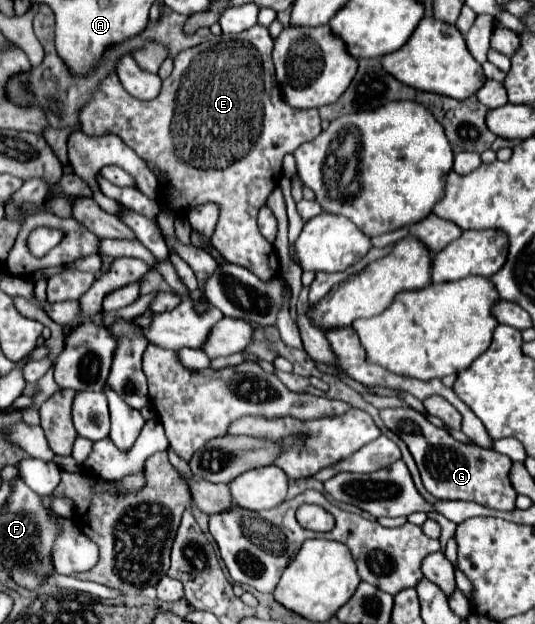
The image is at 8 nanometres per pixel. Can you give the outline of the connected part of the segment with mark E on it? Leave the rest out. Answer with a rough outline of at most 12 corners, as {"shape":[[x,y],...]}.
{"shape":[[254,25],[178,53],[152,101],[110,75],[80,113],[220,207],[224,261],[276,277],[256,225],[322,131],[286,105]]}

